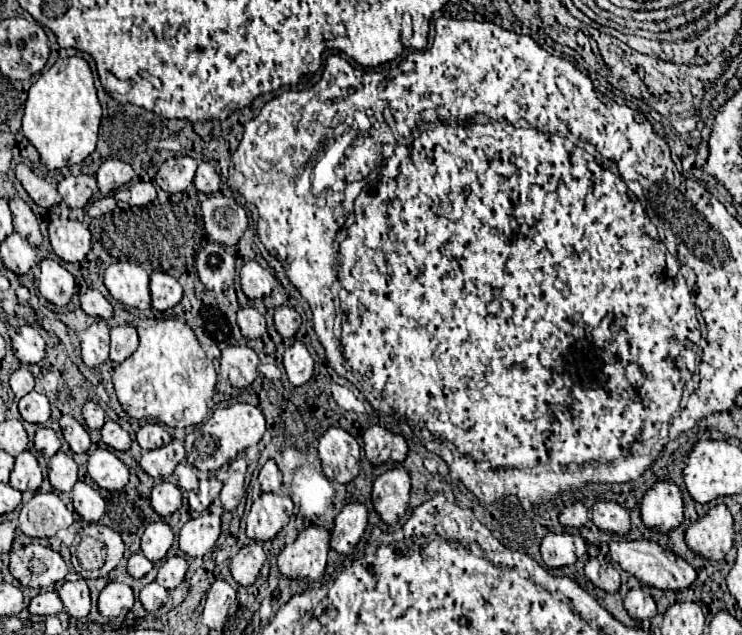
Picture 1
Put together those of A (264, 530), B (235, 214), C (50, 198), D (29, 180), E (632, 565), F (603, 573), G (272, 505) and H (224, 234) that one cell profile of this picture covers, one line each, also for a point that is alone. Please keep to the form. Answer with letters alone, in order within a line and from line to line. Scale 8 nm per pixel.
A G
B H
C D
E
F

